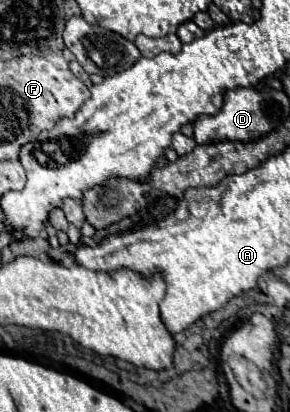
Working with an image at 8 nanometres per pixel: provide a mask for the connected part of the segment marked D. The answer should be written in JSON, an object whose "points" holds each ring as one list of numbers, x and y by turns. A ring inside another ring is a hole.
{"points":[[233,89,225,95,225,105,217,115,199,115,193,123,195,129,195,141,197,145,205,143,217,143,217,141,239,141,239,143,249,143,255,139,261,139,273,129,271,119,263,113,263,93,257,89]]}

